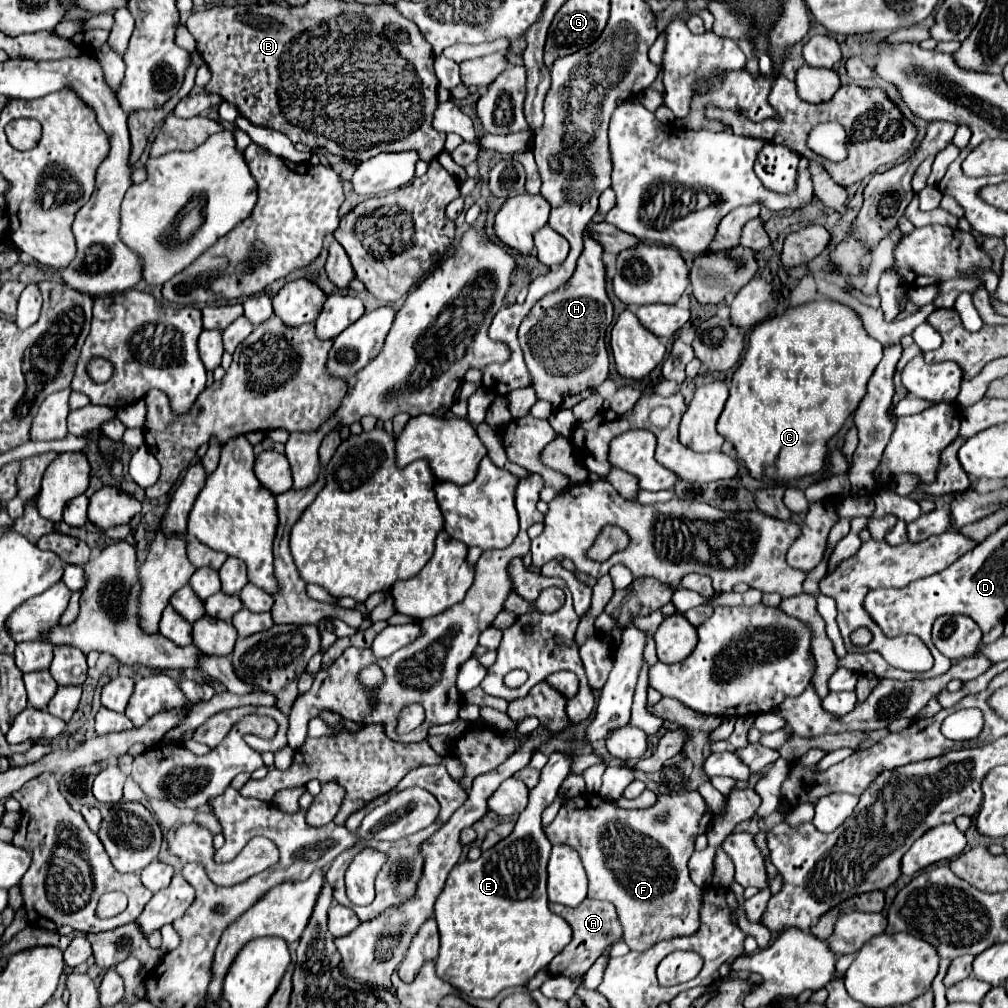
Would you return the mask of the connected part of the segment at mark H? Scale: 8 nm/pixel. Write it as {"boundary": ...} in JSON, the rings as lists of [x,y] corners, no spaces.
{"boundary":[[[585,233],[585,249],[577,259],[577,269],[573,279],[565,289],[557,289],[557,293],[549,293],[533,305],[529,315],[523,319],[519,327],[519,343],[525,353],[525,365],[531,375],[531,387],[539,399],[547,399],[549,403],[557,401],[559,397],[585,397],[597,393],[597,387],[609,375],[609,357],[605,349],[605,331],[613,321],[613,305],[605,291],[605,265],[601,261],[603,247]]]}

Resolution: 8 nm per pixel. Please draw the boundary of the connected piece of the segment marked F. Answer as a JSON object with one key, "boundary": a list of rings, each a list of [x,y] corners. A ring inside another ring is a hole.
{"boundary":[[[683,791],[683,795],[659,795],[655,807],[649,809],[623,809],[615,801],[603,797],[599,807],[591,805],[587,799],[585,807],[577,807],[577,799],[571,797],[567,803],[563,803],[553,823],[547,825],[545,835],[553,845],[569,845],[571,849],[577,849],[589,877],[587,897],[611,901],[623,925],[623,941],[633,951],[643,951],[657,941],[677,935],[691,935],[699,929],[699,905],[703,889],[693,885],[693,881],[689,879],[687,861],[695,851],[695,837],[701,833],[701,829],[707,829],[709,823],[711,813],[699,791]],[[661,813],[665,813],[665,821],[657,821]]]}

